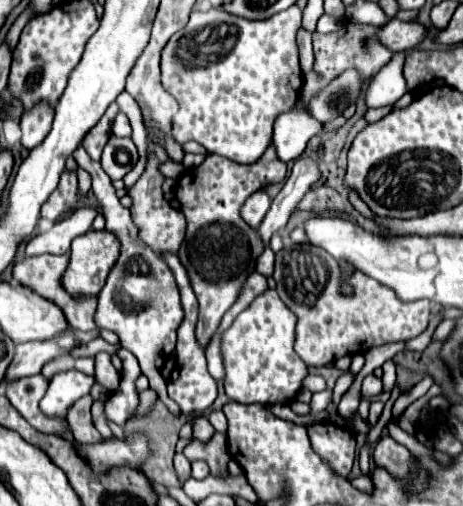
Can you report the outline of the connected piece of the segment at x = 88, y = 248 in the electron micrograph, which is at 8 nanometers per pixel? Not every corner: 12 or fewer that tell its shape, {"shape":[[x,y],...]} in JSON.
{"shape":[[117,238],[73,240],[63,288],[97,296],[119,256]]}

